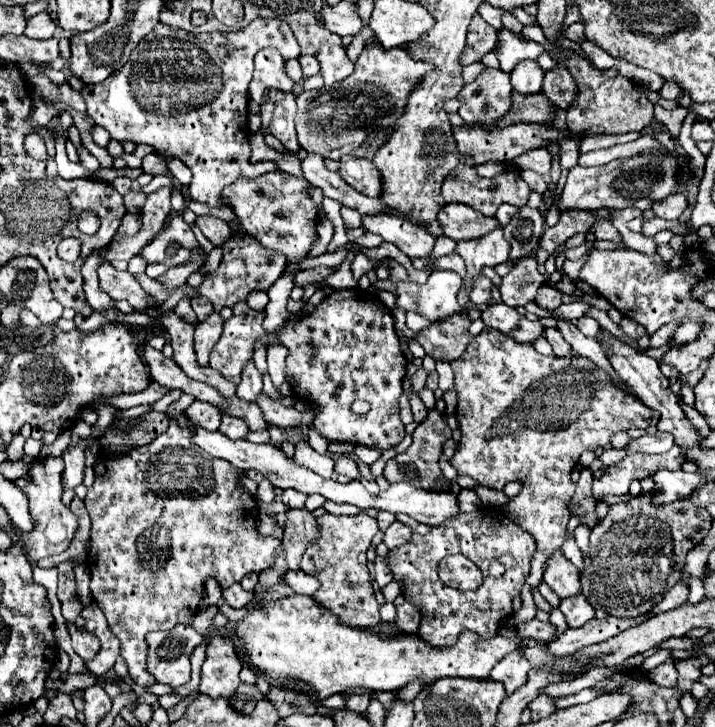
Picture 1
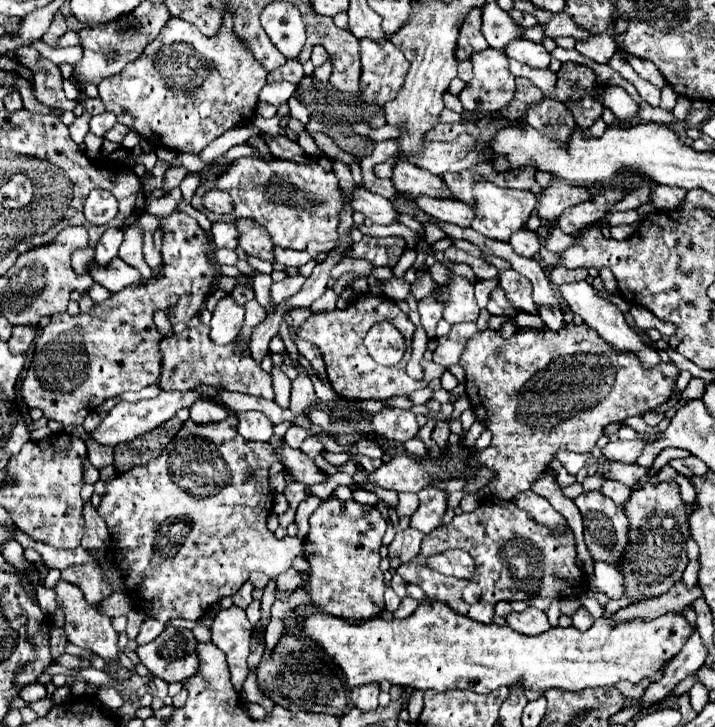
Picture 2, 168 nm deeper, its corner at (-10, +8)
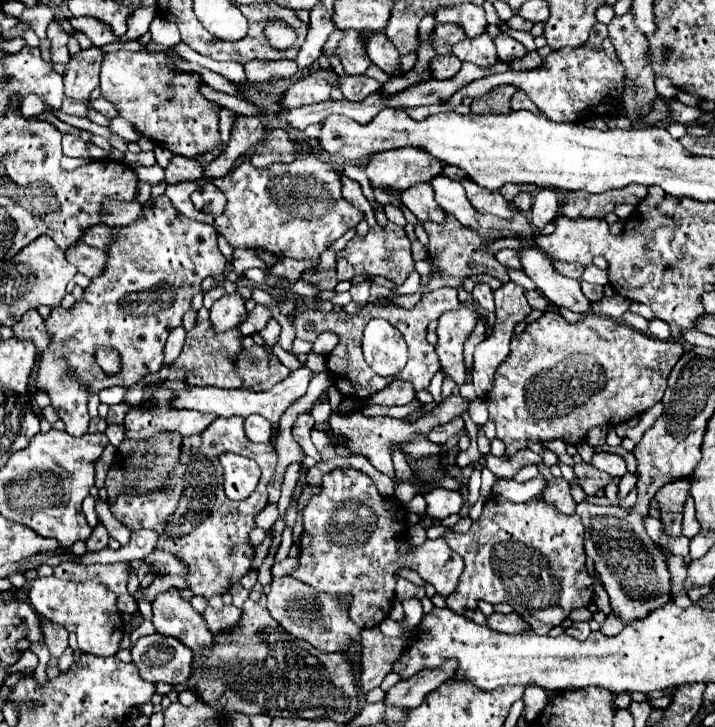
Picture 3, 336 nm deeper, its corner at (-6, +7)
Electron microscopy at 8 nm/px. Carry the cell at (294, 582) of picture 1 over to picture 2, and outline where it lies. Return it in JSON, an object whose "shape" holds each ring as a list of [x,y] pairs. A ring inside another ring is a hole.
{"shape":[[[290,568],[288,572],[284,572],[284,574],[280,574],[276,578],[276,584],[278,584],[276,588],[280,592],[294,592],[298,588],[298,584],[300,584],[300,574],[294,568]]]}

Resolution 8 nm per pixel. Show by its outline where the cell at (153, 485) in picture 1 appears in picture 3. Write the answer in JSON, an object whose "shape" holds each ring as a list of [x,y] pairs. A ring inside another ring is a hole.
{"shape":[[[218,417],[212,425],[208,425],[208,429],[204,429],[204,433],[184,437],[182,439],[182,449],[180,449],[180,461],[170,471],[170,475],[164,479],[164,481],[168,481],[168,485],[164,485],[164,489],[152,489],[148,493],[136,493],[136,489],[130,489],[130,491],[124,491],[120,497],[116,497],[110,503],[112,515],[124,527],[128,527],[130,531],[150,529],[150,531],[160,533],[158,541],[156,541],[156,549],[162,549],[162,551],[168,551],[168,553],[176,555],[188,567],[188,573],[184,575],[184,579],[188,583],[188,589],[194,595],[200,595],[204,599],[210,599],[214,595],[226,595],[230,591],[230,587],[234,583],[238,583],[252,569],[256,549],[254,549],[254,545],[250,545],[248,535],[256,527],[256,521],[254,521],[256,515],[268,505],[266,485],[268,485],[268,481],[270,481],[270,477],[276,469],[276,449],[272,445],[256,445],[256,443],[248,441],[248,437],[244,435],[242,423],[244,423],[242,417],[230,417],[230,419]],[[224,451],[250,457],[262,469],[260,483],[246,501],[224,499],[222,465],[220,465],[220,455]]]}

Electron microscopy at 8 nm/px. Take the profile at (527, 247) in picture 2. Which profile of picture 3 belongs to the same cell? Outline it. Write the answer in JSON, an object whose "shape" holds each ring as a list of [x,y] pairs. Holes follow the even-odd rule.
{"shape":[[[502,249],[496,253],[496,259],[504,265],[504,267],[512,267],[512,269],[522,269],[520,265],[520,257],[518,251],[510,251],[510,249]]]}

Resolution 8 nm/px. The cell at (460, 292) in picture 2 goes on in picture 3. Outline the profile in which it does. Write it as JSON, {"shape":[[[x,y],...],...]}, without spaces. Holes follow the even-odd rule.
{"shape":[[[460,303],[456,311],[442,313],[438,319],[436,353],[440,357],[442,371],[450,375],[456,383],[464,383],[466,379],[462,345],[474,331],[476,321],[478,321],[478,313],[466,303]]]}

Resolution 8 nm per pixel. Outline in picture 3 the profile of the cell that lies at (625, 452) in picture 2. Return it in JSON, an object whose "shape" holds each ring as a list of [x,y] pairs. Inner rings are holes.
{"shape":[[[598,451],[598,453],[594,453],[594,457],[592,457],[592,465],[598,467],[600,471],[606,471],[606,473],[612,475],[612,477],[622,477],[622,475],[626,475],[626,471],[628,471],[624,457],[618,455],[618,453]]]}

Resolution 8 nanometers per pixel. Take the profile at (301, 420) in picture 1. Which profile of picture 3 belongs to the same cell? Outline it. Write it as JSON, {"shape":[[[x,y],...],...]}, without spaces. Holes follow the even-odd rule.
{"shape":[[[198,313],[196,327],[192,331],[188,331],[180,357],[174,363],[164,365],[158,373],[154,373],[152,381],[176,379],[176,381],[184,381],[188,385],[214,385],[220,389],[240,389],[242,379],[238,377],[236,365],[232,363],[232,359],[236,361],[236,357],[242,353],[242,339],[244,339],[244,335],[238,329],[230,329],[226,333],[214,333],[208,313]]]}

